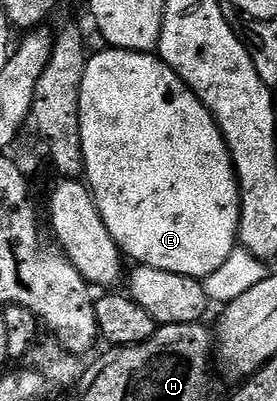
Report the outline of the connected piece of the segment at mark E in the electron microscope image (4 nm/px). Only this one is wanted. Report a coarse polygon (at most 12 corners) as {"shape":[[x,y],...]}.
{"shape":[[155,52],[92,53],[84,177],[129,262],[238,248],[210,111]]}

